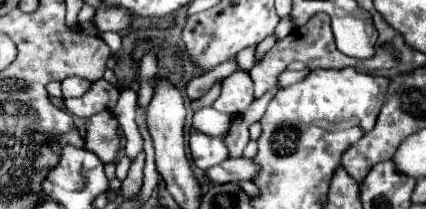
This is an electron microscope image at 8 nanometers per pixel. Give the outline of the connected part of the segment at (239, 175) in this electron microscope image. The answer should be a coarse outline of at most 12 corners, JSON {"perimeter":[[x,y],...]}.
{"perimeter":[[225,159],[205,173],[213,185],[253,179],[251,159]]}

